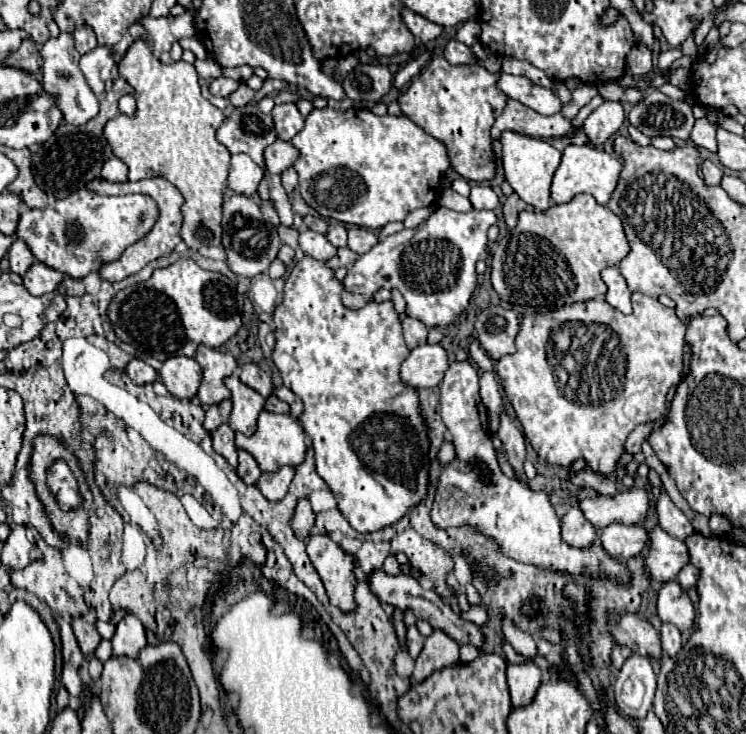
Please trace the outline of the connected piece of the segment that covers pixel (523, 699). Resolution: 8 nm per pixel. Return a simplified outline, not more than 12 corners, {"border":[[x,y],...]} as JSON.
{"border":[[533,663],[507,665],[513,707],[529,705],[541,685]]}

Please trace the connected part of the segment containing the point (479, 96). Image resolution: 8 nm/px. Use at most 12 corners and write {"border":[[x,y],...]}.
{"border":[[435,55],[399,97],[451,167],[491,181],[507,95],[479,63]]}

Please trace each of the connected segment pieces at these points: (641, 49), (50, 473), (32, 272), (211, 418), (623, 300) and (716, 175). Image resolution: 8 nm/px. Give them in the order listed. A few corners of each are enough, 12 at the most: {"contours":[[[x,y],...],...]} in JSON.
{"contours":[[[637,43],[627,55],[635,77],[653,71],[651,51]],[[65,461],[47,467],[47,487],[63,511],[79,509],[83,497]],[[35,261],[23,285],[31,295],[57,289],[63,273]],[[229,399],[205,411],[207,431],[227,423],[231,413]],[[619,267],[601,271],[607,303],[631,313],[631,291]],[[711,161],[701,163],[709,187],[721,183],[723,171]]]}

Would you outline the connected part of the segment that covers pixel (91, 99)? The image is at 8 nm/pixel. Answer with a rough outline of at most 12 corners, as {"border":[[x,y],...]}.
{"border":[[71,33],[41,47],[43,89],[65,123],[85,125],[99,99]]}

